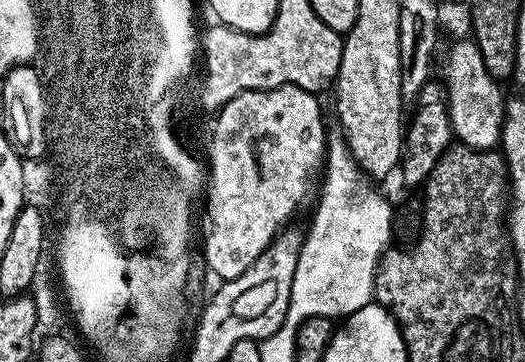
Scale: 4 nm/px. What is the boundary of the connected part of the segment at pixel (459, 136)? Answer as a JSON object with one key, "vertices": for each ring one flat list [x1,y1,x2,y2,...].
{"vertices":[[471,39,454,40,451,45,443,84,449,98,454,138,472,149,496,150,501,144,501,128,505,122,506,94,501,94,502,86,487,75,483,55,479,55,479,47]]}

